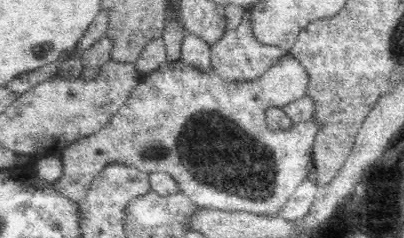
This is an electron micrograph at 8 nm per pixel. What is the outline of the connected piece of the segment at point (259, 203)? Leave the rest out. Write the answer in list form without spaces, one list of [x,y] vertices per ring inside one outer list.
[[[291,54],[283,56],[254,81],[223,80],[214,69],[203,74],[181,59],[165,61],[157,70],[142,76],[129,100],[100,131],[62,149],[63,174],[54,182],[55,187],[65,197],[80,203],[99,172],[117,162],[149,174],[166,172],[175,179],[180,192],[201,209],[280,214],[295,189],[307,179],[307,164],[311,162],[311,149],[321,125],[311,118],[289,130],[273,131],[267,128],[265,113],[269,108],[283,108],[306,96],[308,82],[305,67]]]

